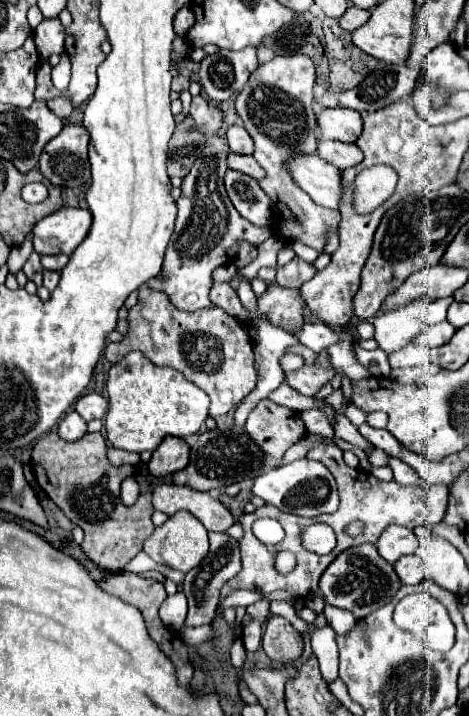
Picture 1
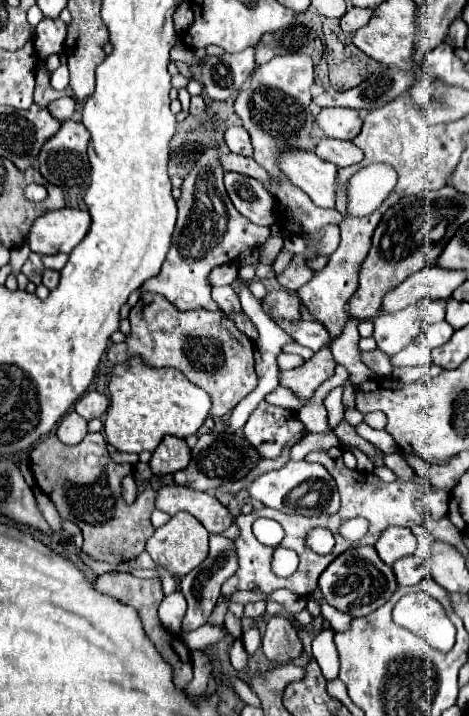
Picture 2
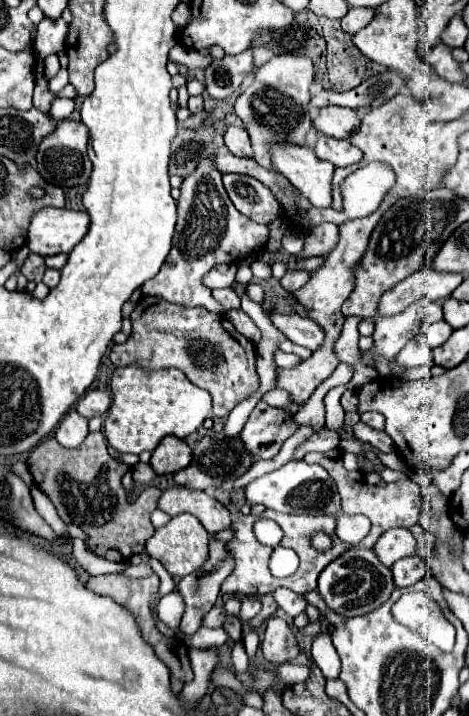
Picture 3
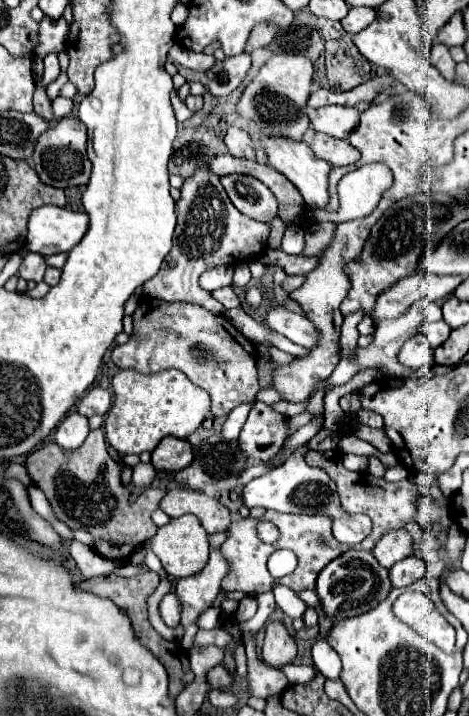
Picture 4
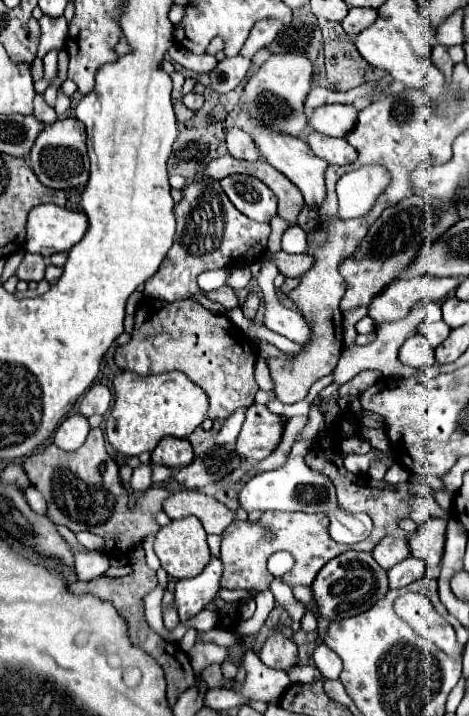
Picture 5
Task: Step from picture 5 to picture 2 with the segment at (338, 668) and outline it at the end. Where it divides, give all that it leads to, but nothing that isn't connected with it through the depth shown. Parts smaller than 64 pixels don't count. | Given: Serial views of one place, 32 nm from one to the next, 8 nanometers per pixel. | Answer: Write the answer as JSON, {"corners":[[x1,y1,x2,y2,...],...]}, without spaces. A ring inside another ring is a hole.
{"corners":[[322,630,312,640,312,656,318,662,322,675,327,681,338,678,340,660,334,644,334,632]]}

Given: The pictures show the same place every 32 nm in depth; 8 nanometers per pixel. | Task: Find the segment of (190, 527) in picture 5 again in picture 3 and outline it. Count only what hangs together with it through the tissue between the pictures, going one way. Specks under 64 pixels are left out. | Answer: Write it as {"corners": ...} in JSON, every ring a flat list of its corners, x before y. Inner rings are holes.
{"corners":[[180,514,172,518,166,526,156,530,156,534,146,544,146,552,158,558,162,566,170,572,170,576,182,578,200,570,202,564,208,560,208,538,208,532,204,532,204,526,196,520,196,516]]}

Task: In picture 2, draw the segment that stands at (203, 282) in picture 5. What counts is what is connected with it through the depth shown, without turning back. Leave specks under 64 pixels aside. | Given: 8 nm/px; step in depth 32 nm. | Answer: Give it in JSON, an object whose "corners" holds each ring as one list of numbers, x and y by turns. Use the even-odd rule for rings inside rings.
{"corners":[[232,262,232,264,222,264,222,266,216,266,210,274,208,274,208,284,210,286,228,286,236,280,238,276,238,266]]}

